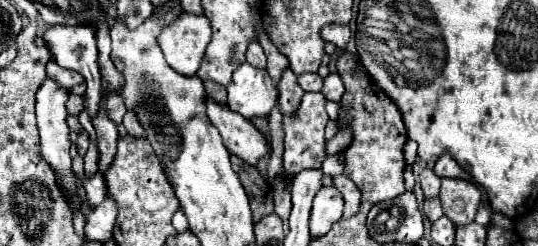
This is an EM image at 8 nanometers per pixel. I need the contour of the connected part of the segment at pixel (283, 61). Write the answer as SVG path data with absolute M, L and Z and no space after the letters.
M259 30L259 40L258 41L261 44L261 46L263 47L263 50L267 57L266 70L268 71L270 77L275 82L276 88L278 88L277 83L280 80L283 71L288 67L289 62L288 62L287 58L285 56L283 56L283 54L281 54L279 52L279 50L277 50L277 47L271 42L269 36L267 36L267 34L265 32L263 32L263 30Z

